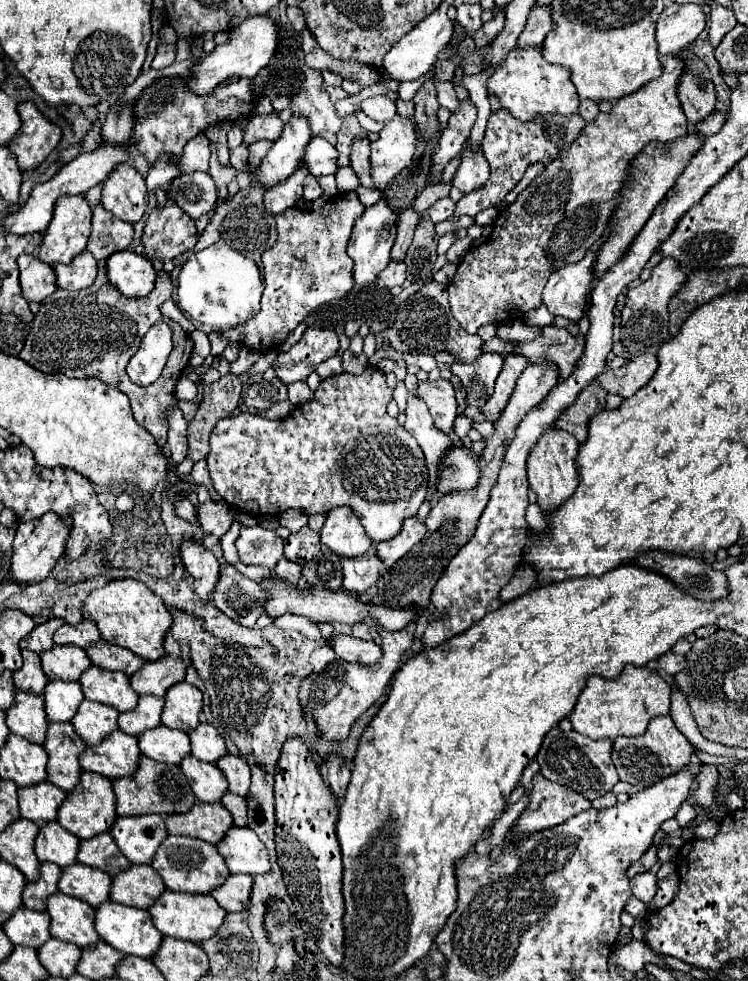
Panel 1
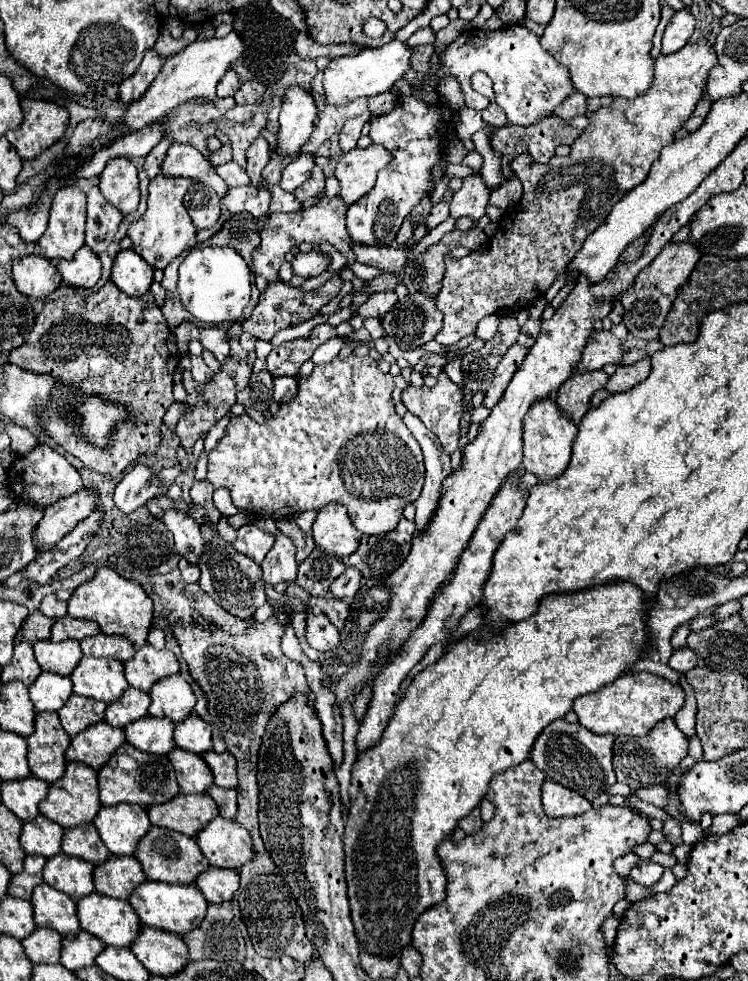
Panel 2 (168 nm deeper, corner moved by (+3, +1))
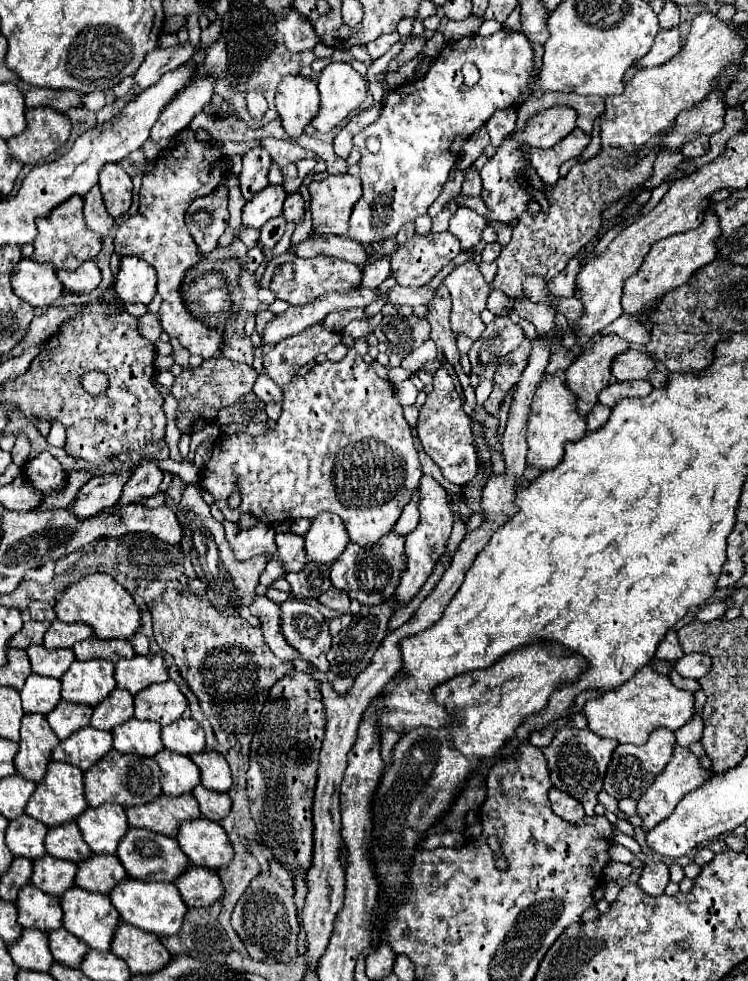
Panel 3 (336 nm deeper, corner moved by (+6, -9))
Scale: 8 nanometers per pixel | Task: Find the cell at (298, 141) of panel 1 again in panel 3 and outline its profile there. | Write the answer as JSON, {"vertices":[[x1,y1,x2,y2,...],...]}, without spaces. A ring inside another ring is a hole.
{"vertices":[[287,76,277,88,277,112,283,122,283,130,289,138,297,140,305,126,311,124,313,114,319,110,317,84,305,76]]}

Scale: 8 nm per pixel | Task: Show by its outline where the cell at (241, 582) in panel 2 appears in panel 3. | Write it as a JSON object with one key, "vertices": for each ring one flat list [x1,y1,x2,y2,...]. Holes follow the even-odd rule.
{"vertices":[[197,484,185,486,183,498,181,498,175,514,183,528,187,546,189,546,189,558,191,558,193,570,197,572,197,578,205,584,205,592,207,592,211,606,223,616,233,616,233,614,241,612,243,608,247,608,249,602,253,602,253,598,255,598,255,588,259,586,259,574,263,572,269,558,257,556,257,558,251,558,245,562,235,560,231,546,225,540,223,524,219,524,211,516,209,506,201,498,201,488]]}

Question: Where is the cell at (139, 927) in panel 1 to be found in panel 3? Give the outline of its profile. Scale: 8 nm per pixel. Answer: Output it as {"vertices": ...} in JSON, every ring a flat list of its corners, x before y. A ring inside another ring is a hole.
{"vertices":[[81,888,67,890,61,896,63,928,83,940,89,948,109,950,113,930,121,918,105,894,87,892]]}

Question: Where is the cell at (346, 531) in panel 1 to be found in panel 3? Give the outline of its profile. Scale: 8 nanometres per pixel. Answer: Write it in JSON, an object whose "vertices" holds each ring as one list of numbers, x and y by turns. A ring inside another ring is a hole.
{"vertices":[[319,514,313,518,305,536,307,558,319,564,333,564,349,544,349,534,337,514]]}

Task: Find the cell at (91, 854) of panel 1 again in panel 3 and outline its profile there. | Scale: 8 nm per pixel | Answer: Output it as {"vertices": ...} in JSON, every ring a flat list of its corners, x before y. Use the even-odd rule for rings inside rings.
{"vertices":[[65,822,57,828,51,828,49,836,45,838,45,848,47,848,47,854,75,864,83,862,93,854,91,848,85,844,81,830,75,822]]}

